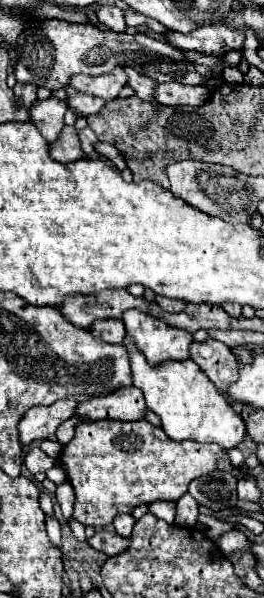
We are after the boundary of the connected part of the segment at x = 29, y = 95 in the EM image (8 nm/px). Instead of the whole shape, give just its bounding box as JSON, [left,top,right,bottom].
[21,85,37,109]

